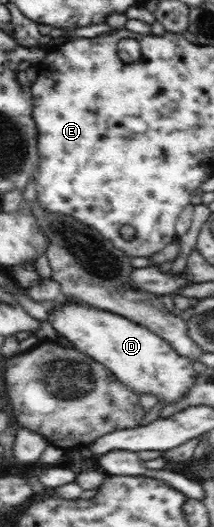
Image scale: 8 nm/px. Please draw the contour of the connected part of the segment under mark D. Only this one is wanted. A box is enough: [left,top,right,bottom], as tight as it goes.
[48,302,198,403]

